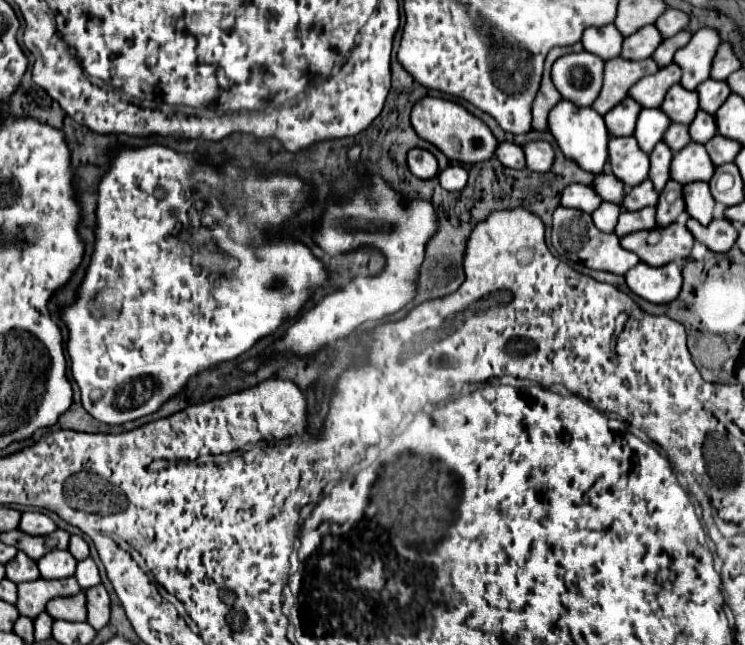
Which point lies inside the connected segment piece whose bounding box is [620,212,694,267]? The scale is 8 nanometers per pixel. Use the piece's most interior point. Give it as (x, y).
(672, 242)

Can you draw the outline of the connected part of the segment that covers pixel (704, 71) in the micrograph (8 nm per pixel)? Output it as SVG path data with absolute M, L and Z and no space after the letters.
M702 27L696 31L686 47L674 55L674 63L682 69L682 87L694 91L702 81L710 77L710 65L720 45L720 37L714 29Z

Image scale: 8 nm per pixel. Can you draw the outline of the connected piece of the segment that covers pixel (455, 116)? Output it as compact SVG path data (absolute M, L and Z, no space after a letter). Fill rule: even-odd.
M422 97L420 101L416 101L416 105L412 107L410 113L410 123L414 127L414 131L418 133L420 139L436 145L448 159L460 161L460 163L480 163L486 161L490 157L494 157L494 151L498 147L496 137L492 135L492 131L488 129L488 125L484 121L480 121L478 117L474 117L470 111L466 111L462 105L452 103L448 99L440 99L440 97ZM450 137L456 137L460 141L460 151L456 153L450 145Z

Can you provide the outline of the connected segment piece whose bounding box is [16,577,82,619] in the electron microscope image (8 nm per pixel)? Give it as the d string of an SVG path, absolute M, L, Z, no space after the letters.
M74 577L66 579L36 579L30 583L20 583L18 585L18 601L16 609L24 617L38 617L38 613L44 611L46 603L54 597L70 597L74 593L80 593L80 585L76 583Z

